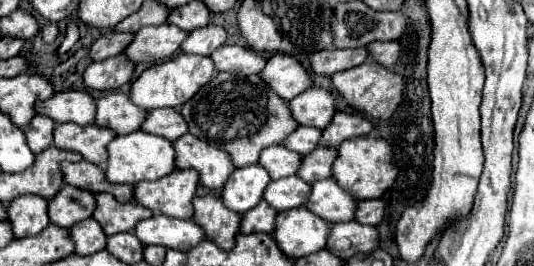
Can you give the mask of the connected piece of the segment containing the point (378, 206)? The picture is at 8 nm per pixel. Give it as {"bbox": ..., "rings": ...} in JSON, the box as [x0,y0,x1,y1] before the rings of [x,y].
{"bbox":[355,199,385,225],"rings":[[[381,199],[357,201],[355,221],[361,225],[377,225],[383,219],[383,213],[385,213],[385,203]]]}

